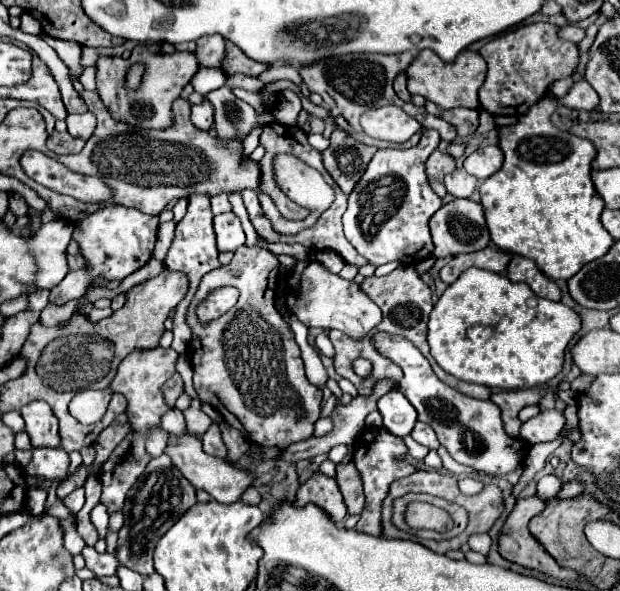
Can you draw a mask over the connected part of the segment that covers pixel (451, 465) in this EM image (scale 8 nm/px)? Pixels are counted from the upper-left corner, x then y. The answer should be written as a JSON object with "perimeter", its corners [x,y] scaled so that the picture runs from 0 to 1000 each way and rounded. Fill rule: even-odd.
{"perimeter":[[[708,756],[708,760],[705,760],[705,766],[711,770],[711,777],[715,777],[715,790],[718,790],[721,797],[727,797],[727,800],[734,800],[734,804],[740,804],[740,800],[766,800],[763,794],[747,790],[747,787],[740,787],[731,773],[724,773],[724,766],[721,766],[721,760],[718,760],[718,756]]]}

